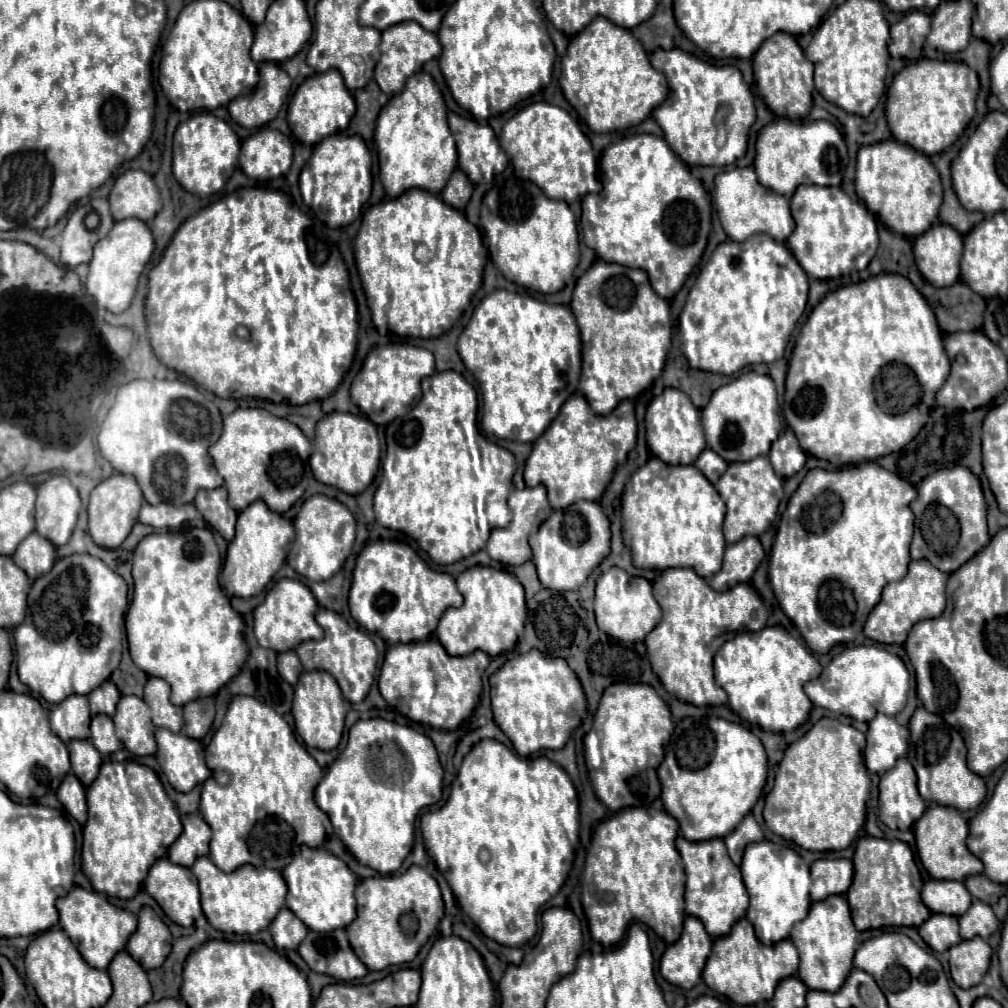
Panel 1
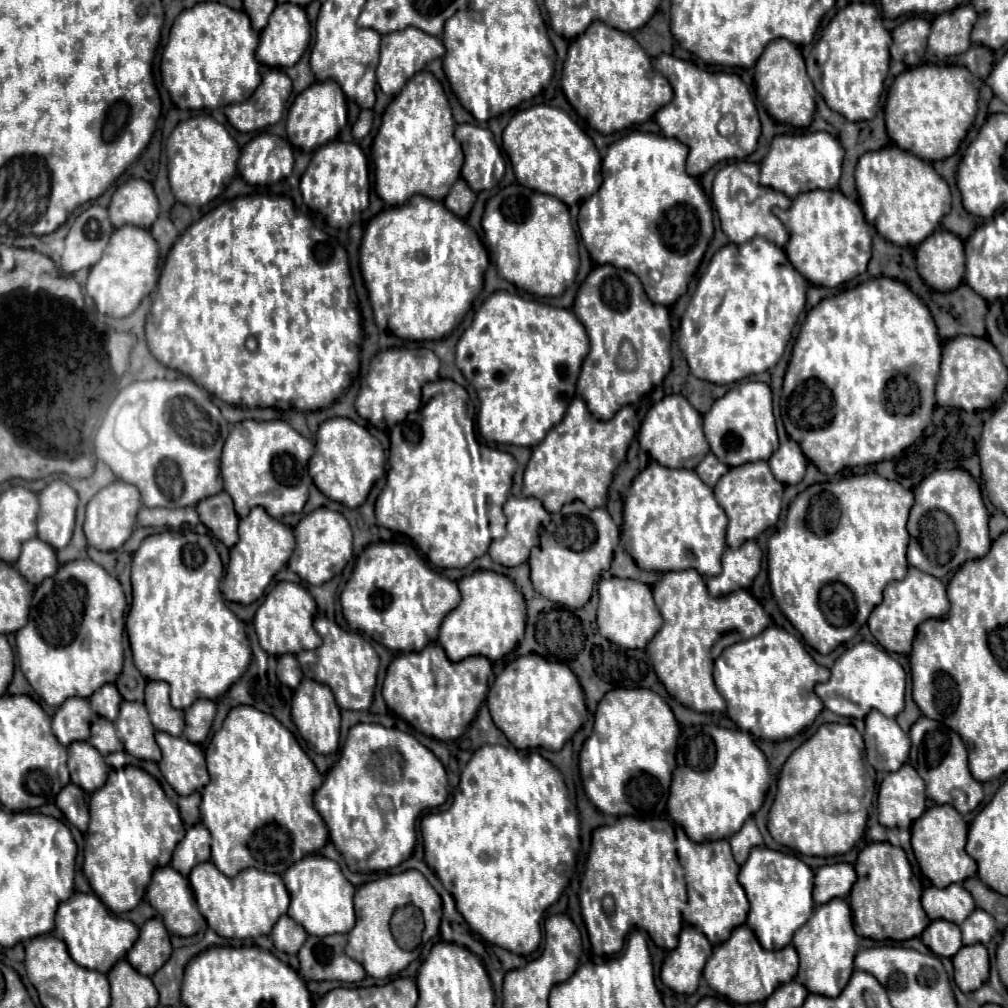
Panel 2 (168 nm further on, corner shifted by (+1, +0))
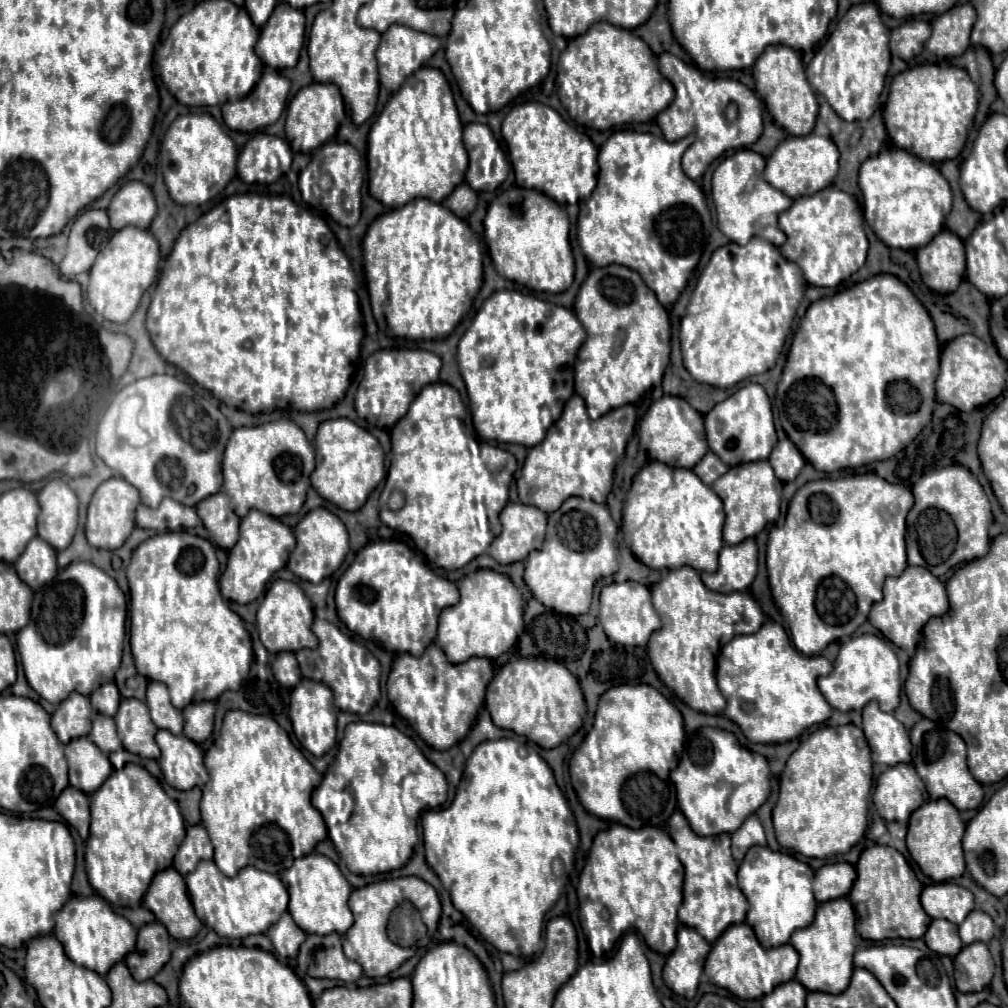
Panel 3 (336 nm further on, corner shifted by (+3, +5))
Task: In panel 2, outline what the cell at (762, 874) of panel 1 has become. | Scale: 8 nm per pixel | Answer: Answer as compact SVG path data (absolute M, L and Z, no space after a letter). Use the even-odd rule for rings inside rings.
M754 847L748 861L742 865L738 881L744 887L750 913L746 925L756 933L764 949L782 949L792 941L796 929L800 929L814 911L812 901L812 869L798 859L782 851L772 851L768 847Z

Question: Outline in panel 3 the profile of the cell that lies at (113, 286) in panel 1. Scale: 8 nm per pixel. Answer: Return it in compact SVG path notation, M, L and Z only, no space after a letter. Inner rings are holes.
M126 226L126 230L116 232L106 250L98 254L92 270L90 270L90 284L88 284L88 302L94 310L110 322L124 324L136 312L144 290L156 280L158 276L158 262L160 262L160 248L156 238L148 230L134 230L134 226Z

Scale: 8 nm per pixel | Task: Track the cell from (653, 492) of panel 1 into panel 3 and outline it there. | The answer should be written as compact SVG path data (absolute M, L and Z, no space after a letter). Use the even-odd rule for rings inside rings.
M650 462L634 476L620 524L625 543L648 568L690 566L698 572L714 572L718 568L718 554L724 544L722 526L724 508L716 492L698 482L692 470L670 468L662 462Z

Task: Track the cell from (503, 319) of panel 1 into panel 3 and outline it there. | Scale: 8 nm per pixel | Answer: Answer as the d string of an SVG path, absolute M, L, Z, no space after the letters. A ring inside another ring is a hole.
M502 290L502 292L494 292L478 310L478 314L474 316L470 328L466 330L466 334L460 338L458 344L458 366L460 366L460 374L464 378L466 390L468 390L468 398L470 398L470 412L472 412L472 422L474 428L482 441L508 442L508 444L520 444L526 448L536 446L538 442L542 442L542 438L546 436L546 430L560 418L566 400L574 394L574 358L578 352L578 346L582 346L582 338L586 338L586 332L582 330L582 324L578 322L578 318L574 318L574 311L568 308L562 308L555 304L551 304L534 296L526 296L526 294L518 294L514 290Z

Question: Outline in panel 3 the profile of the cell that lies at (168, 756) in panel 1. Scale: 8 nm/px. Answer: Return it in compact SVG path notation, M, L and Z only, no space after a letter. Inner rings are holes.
M158 730L156 742L162 750L158 760L164 780L176 790L190 790L194 786L202 788L208 782L208 772L204 768L204 753L201 747L186 736L170 734L168 730Z

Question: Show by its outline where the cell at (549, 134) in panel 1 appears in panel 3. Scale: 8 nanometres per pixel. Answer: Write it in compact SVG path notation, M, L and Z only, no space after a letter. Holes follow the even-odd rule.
M534 102L520 108L514 106L502 122L502 138L508 144L518 186L538 190L560 206L578 204L580 200L590 198L598 176L598 148L586 134L568 126L558 112Z

